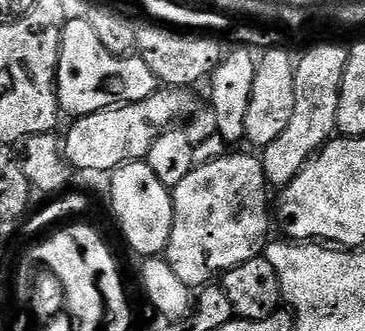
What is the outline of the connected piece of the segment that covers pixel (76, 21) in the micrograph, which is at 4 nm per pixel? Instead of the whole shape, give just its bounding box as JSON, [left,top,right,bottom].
[55,17,161,117]

